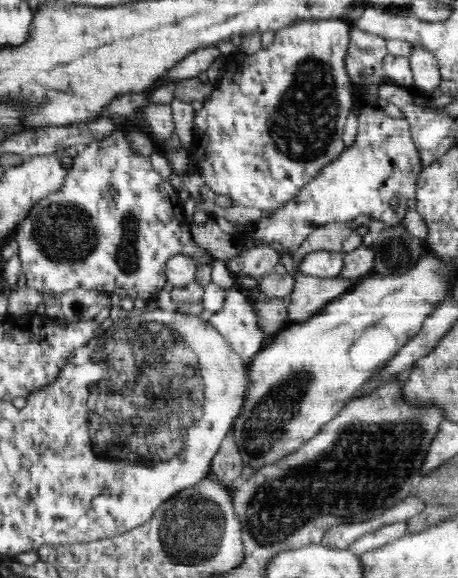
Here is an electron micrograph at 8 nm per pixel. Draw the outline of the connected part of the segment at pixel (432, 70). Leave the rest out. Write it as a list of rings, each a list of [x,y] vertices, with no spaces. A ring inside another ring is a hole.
[[[414,43],[408,57],[413,73],[412,89],[426,97],[439,86],[442,76],[439,70],[438,60],[432,52],[422,47],[420,43]]]

